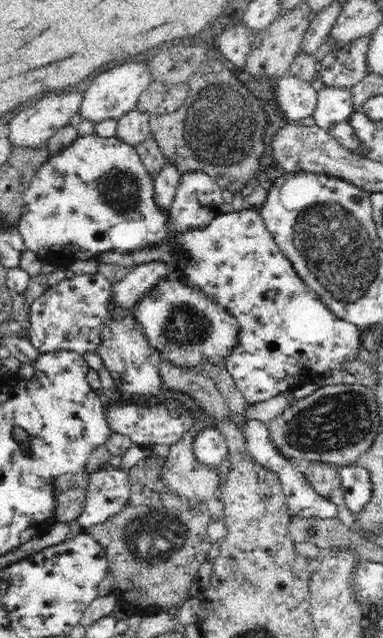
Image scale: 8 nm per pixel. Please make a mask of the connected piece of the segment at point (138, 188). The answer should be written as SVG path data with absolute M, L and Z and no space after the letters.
M92 132L92 134L86 134L86 136L76 137L72 141L72 144L58 150L58 152L51 152L48 161L45 161L45 164L37 170L37 174L32 178L30 185L26 186L23 191L22 216L20 216L17 222L17 228L25 246L33 250L43 262L54 260L54 253L56 252L60 252L60 254L64 254L64 258L72 258L72 260L92 260L96 259L100 253L105 253L106 251L108 253L131 255L132 253L154 247L166 247L172 254L172 262L168 264L169 277L174 277L176 281L180 281L180 283L184 283L184 285L200 292L207 300L210 300L213 304L218 304L236 319L236 342L222 356L222 364L226 367L226 371L230 373L230 377L233 378L235 387L242 393L244 401L250 405L270 400L270 398L274 398L278 394L299 391L301 387L312 383L312 380L316 376L324 374L326 370L338 369L343 361L351 359L354 356L357 357L360 344L358 340L358 328L356 328L355 324L336 316L320 301L320 298L311 288L300 280L294 267L292 267L292 263L280 252L270 232L265 228L259 210L249 207L241 211L220 213L216 219L213 219L204 227L176 231L172 227L169 208L156 203L155 178L146 169L140 153L136 150L136 147L128 144L118 135L100 136L97 132Z

